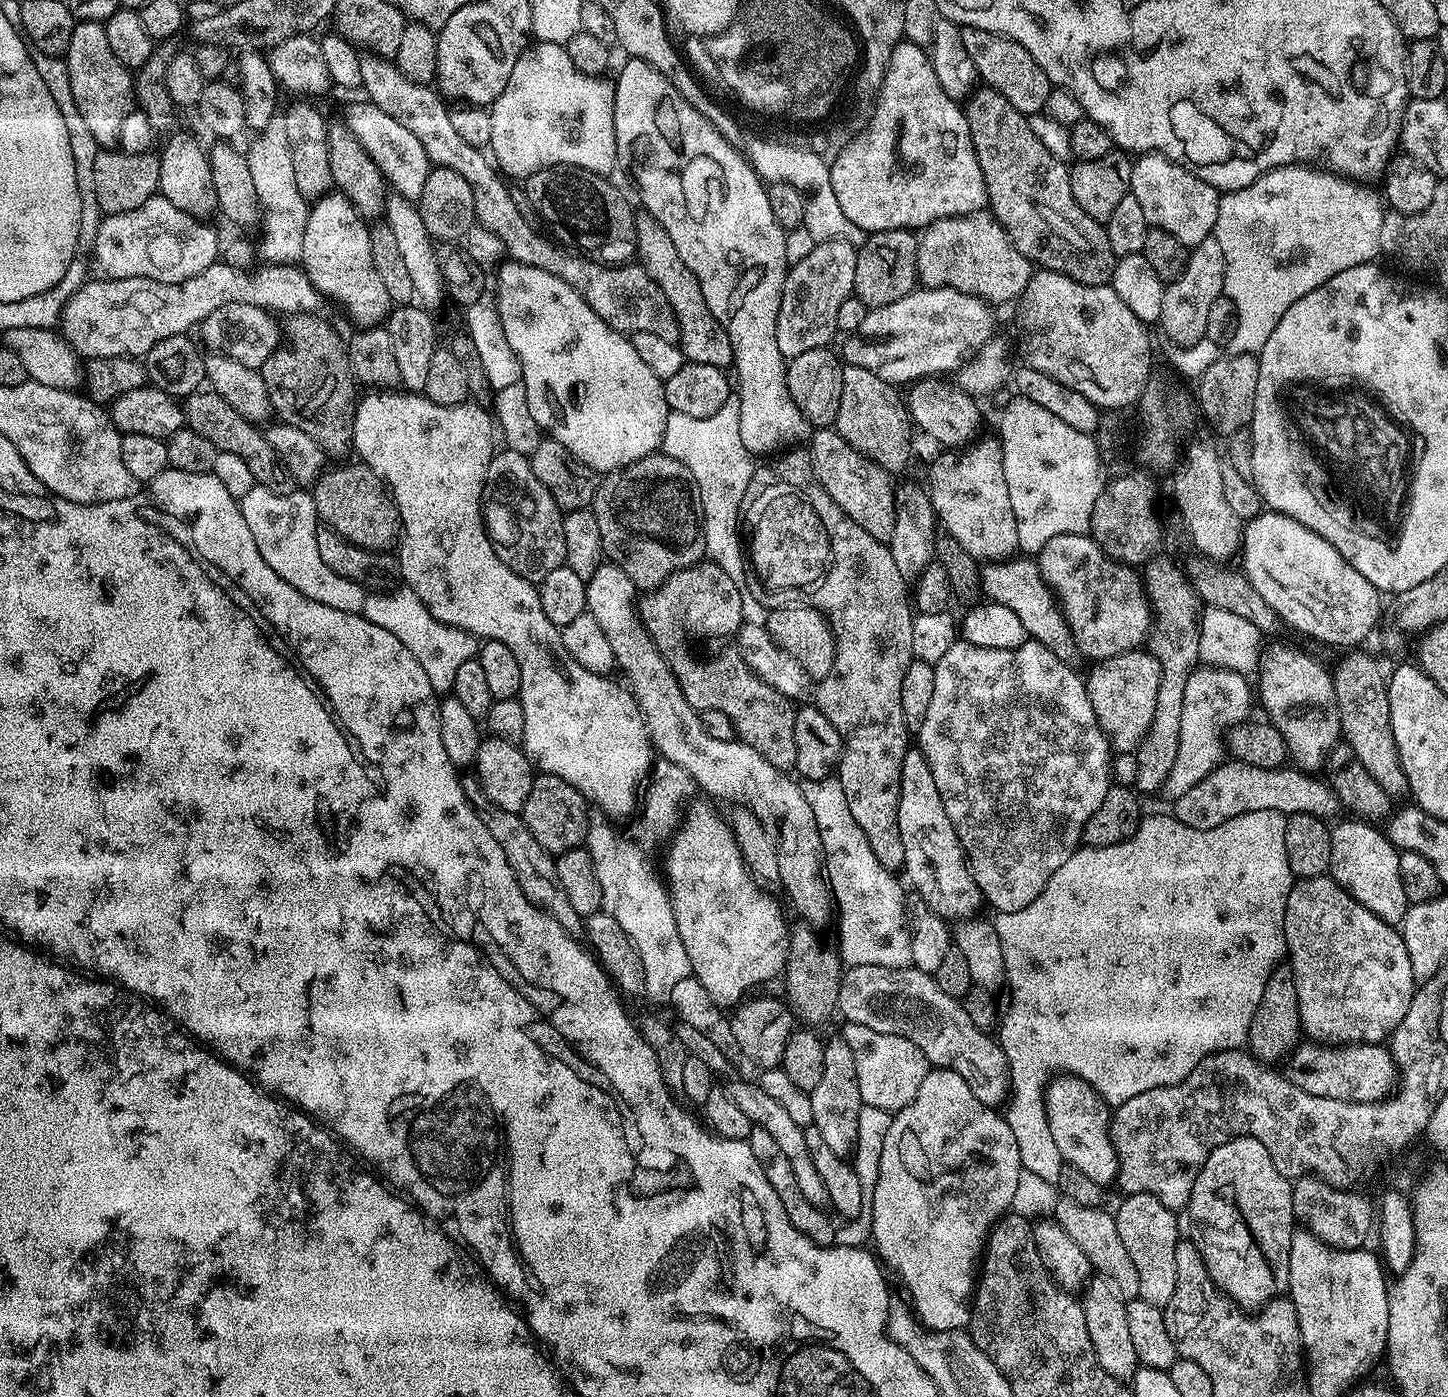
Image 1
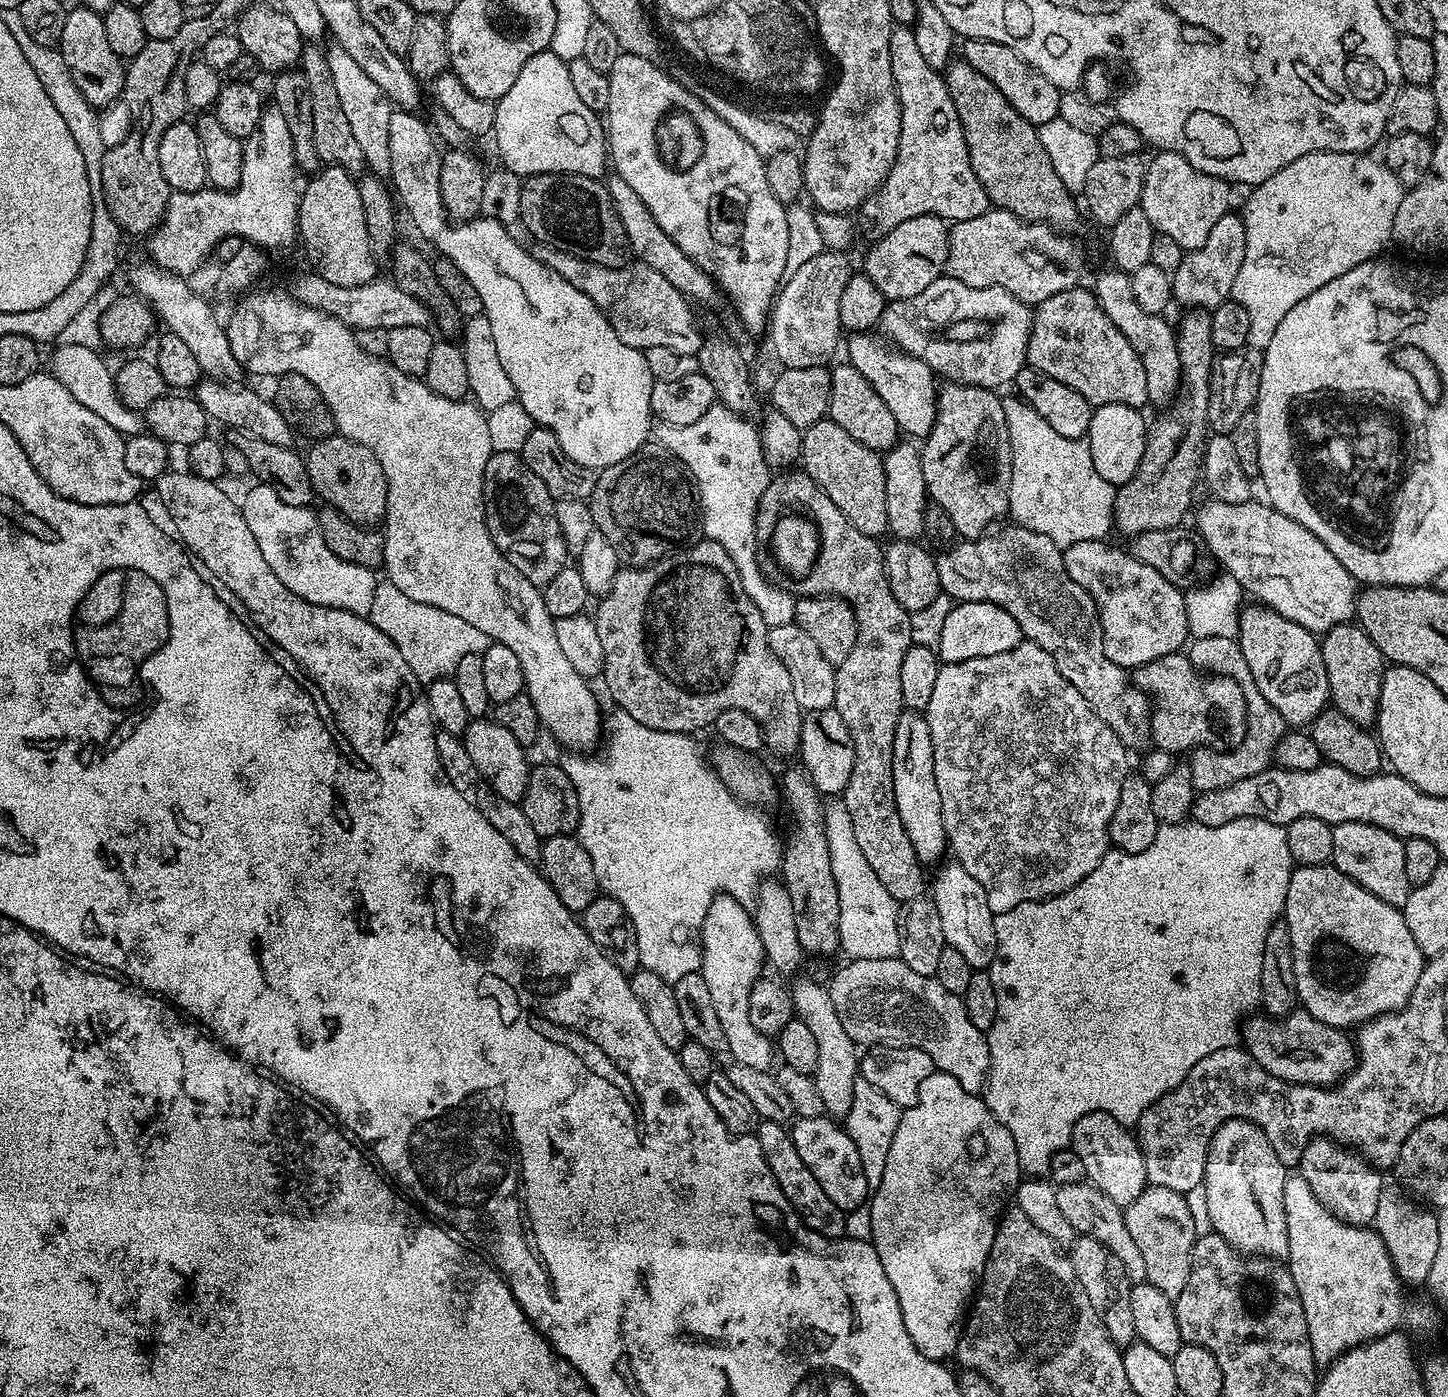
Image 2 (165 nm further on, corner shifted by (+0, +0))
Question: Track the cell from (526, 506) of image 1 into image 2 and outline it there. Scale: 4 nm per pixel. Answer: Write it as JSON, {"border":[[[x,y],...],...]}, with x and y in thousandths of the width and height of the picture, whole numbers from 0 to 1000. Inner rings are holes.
{"border":[[[340,324],[334,339],[338,342],[336,346],[337,379],[344,394],[367,418],[378,418],[394,401],[388,379],[385,379],[384,359],[357,324]]]}

